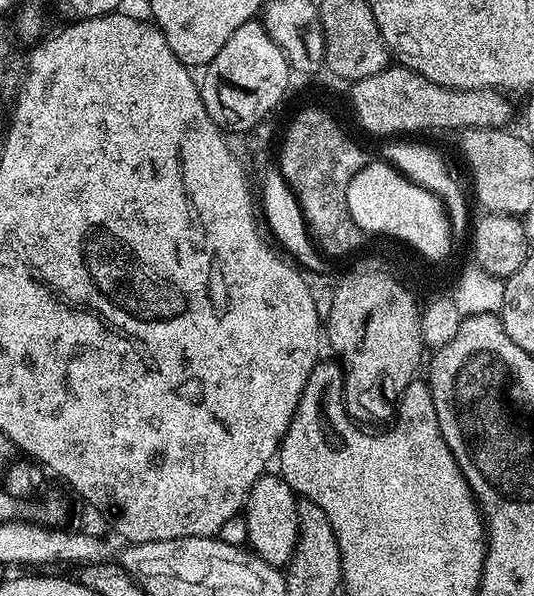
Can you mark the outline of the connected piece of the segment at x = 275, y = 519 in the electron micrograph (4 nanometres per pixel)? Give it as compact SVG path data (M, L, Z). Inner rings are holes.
M265 472L248 493L246 515L248 514L248 542L252 553L266 564L277 568L287 567L300 540L300 518L298 496L276 472Z

